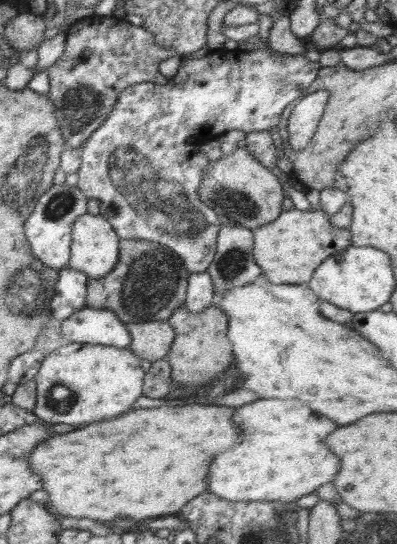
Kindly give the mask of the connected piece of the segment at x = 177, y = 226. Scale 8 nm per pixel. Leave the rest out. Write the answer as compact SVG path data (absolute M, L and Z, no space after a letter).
M268 47L268 49L242 50L242 49L213 49L201 57L186 60L186 56L181 58L181 66L175 78L168 80L165 84L155 84L153 82L141 82L125 88L119 93L117 102L113 110L108 114L108 119L82 144L81 166L77 172L79 183L77 187L81 189L81 193L85 194L87 199L95 199L99 201L99 215L105 218L111 224L113 231L120 239L146 240L156 242L170 248L175 254L181 257L186 269L192 272L205 272L207 267L214 259L217 250L216 242L219 230L223 226L224 219L219 217L210 206L207 206L199 200L198 192L203 180L203 172L209 168L211 160L209 160L200 150L200 144L189 143L185 138L193 138L201 136L201 134L209 134L213 130L215 120L219 118L219 132L226 132L231 129L243 130L243 132L257 132L261 130L270 131L275 129L279 124L283 109L293 101L302 98L304 90L317 78L320 69L318 62L309 61L305 55L287 54L285 57L279 55L276 50Z

